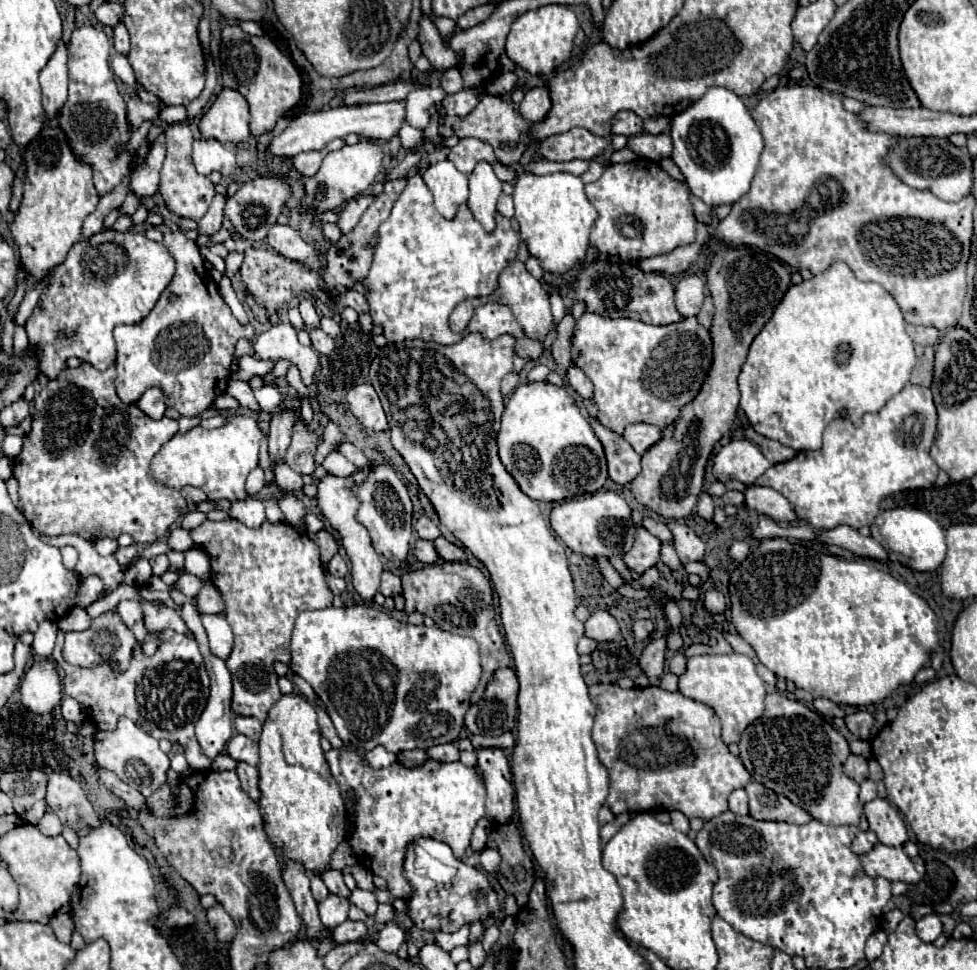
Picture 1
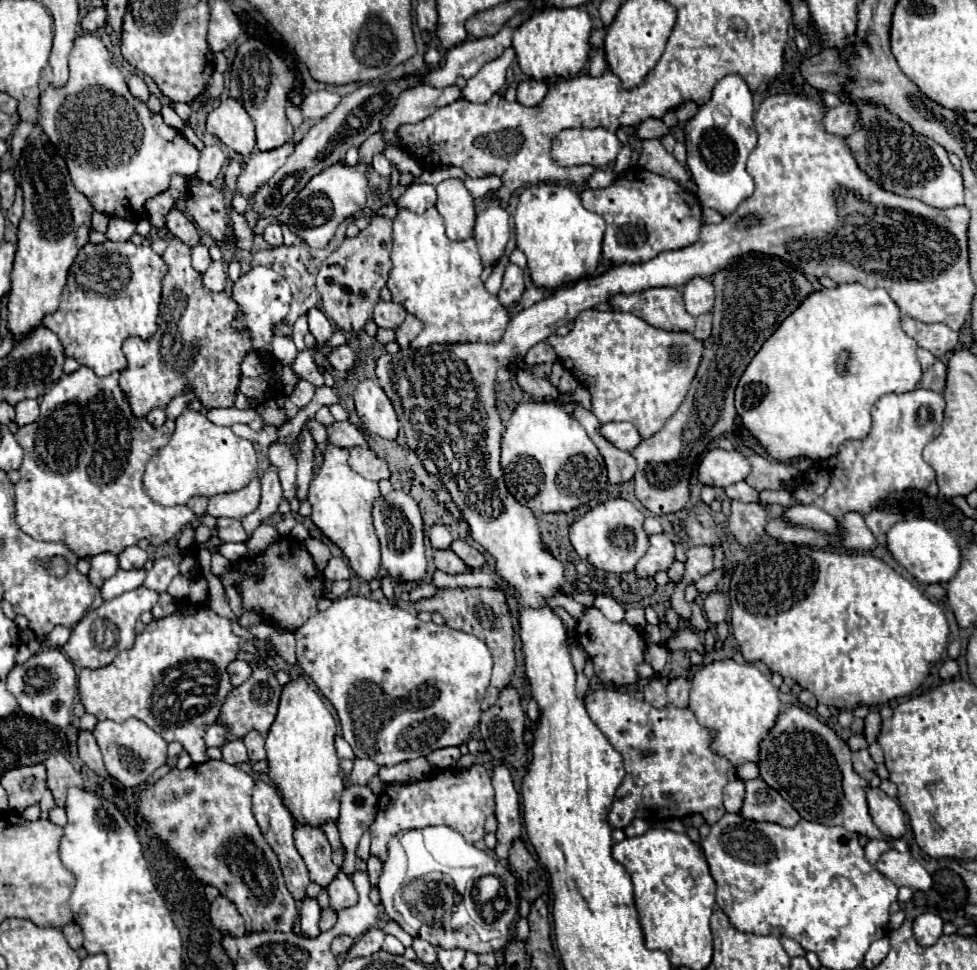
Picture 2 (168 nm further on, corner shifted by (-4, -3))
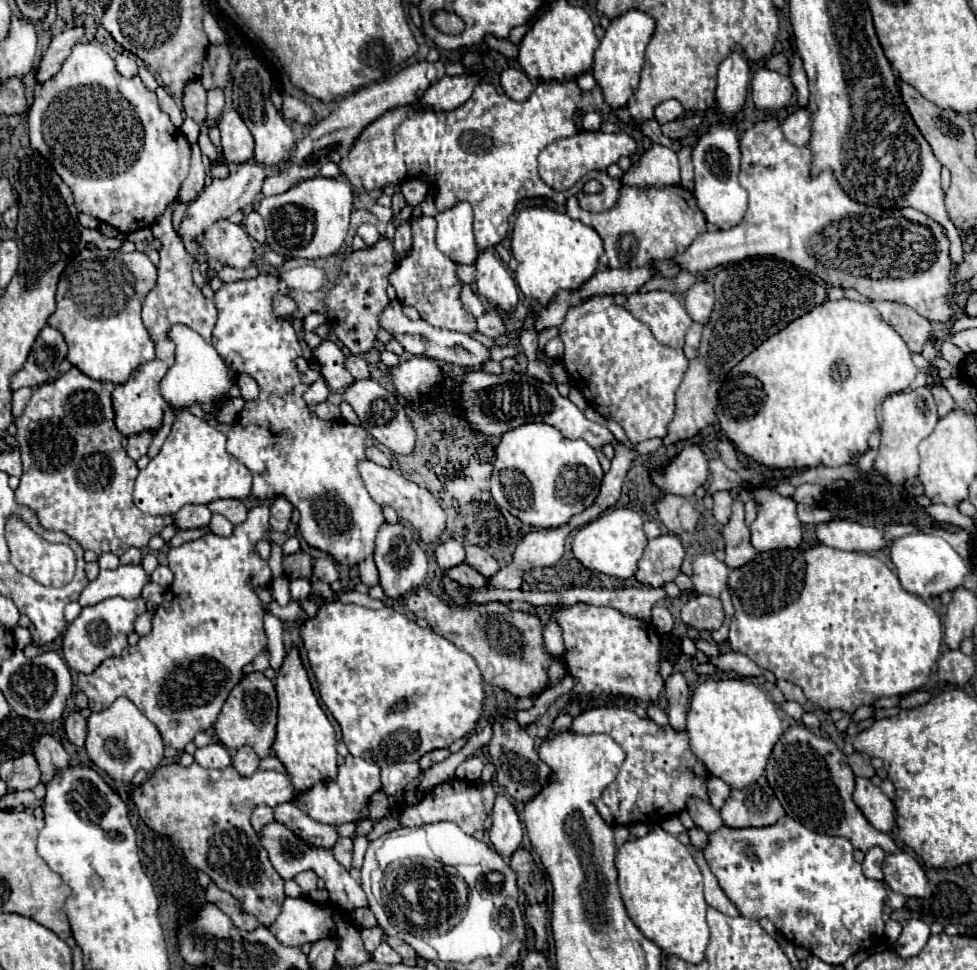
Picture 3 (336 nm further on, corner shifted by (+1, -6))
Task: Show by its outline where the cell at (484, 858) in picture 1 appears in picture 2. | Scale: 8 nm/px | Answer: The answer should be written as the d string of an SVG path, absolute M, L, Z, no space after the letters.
M504 764L494 768L492 786L496 790L496 820L498 820L498 830L496 830L498 842L494 852L502 862L506 862L512 842L522 834L522 822L520 822L518 792L514 790L512 776Z

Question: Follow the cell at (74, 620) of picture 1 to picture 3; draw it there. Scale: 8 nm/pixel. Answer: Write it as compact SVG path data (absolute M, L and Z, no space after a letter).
M17 626L17 629L13 631L13 636L15 638L17 649L23 650L25 647L33 643L33 639L31 639L31 634L27 628Z

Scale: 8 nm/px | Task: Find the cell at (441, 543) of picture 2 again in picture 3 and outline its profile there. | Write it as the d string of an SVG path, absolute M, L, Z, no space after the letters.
M455 539L439 541L435 545L435 559L437 559L437 563L439 563L441 569L449 569L449 567L459 565L459 563L465 561L465 549Z

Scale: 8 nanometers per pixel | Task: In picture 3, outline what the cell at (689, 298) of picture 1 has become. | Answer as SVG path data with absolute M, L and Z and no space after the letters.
M697 281L689 287L689 291L685 291L687 313L697 323L709 321L709 315L713 311L713 303L715 303L713 285L709 281Z

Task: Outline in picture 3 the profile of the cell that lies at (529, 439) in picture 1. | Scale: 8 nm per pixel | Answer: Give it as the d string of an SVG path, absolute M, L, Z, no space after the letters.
M525 423L501 435L499 445L495 447L495 469L491 475L491 495L499 509L507 509L511 515L521 519L527 525L537 529L549 529L565 525L573 515L587 509L597 493L603 479L603 469L597 461L595 449L587 445L583 439L569 441L561 435L559 429L547 423Z

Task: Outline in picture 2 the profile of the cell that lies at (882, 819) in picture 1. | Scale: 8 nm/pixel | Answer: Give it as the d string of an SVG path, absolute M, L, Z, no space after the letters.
M868 788L866 800L870 808L870 816L874 824L884 832L886 836L900 838L906 832L906 816L898 804L898 800L888 798L880 788Z

